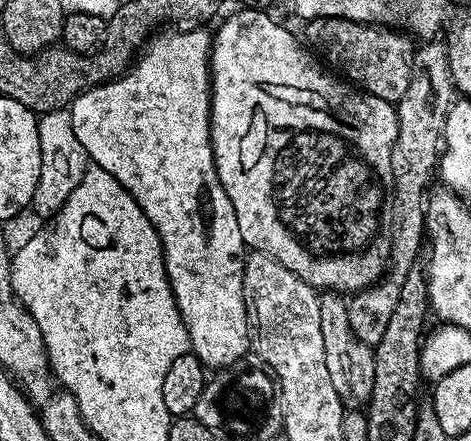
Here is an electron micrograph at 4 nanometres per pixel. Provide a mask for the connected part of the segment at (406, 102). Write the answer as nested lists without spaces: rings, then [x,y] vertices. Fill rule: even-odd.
[[[427,41],[415,52],[415,69],[418,74],[411,80],[405,97],[401,97],[395,108],[397,113],[397,141],[393,145],[393,177],[395,194],[389,204],[391,225],[391,262],[382,279],[371,284],[365,291],[354,292],[347,299],[349,325],[360,343],[374,349],[377,341],[389,325],[389,316],[401,297],[401,285],[405,277],[420,260],[419,249],[425,241],[425,196],[437,175],[437,164],[441,154],[443,126],[447,120],[447,110],[453,102],[453,80],[449,47],[445,42]]]

